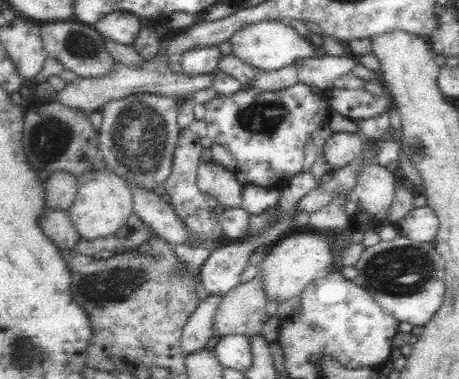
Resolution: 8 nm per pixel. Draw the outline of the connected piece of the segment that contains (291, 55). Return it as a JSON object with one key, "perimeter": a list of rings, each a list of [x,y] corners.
{"perimeter":[[[264,20],[264,22],[246,24],[244,28],[236,30],[229,41],[232,45],[233,56],[240,58],[246,65],[250,65],[256,70],[266,72],[291,66],[303,56],[314,56],[314,52],[317,50],[308,38],[301,38],[296,30],[284,21]]]}

